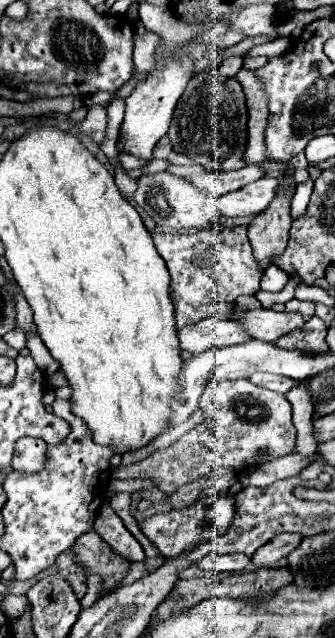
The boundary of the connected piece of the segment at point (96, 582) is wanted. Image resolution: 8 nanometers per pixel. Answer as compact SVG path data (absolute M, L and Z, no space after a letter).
M90 575L87 582L88 590L86 595L80 600L82 609L89 608L99 598L102 590L102 580L99 575Z

